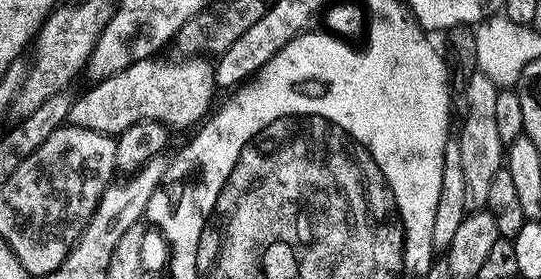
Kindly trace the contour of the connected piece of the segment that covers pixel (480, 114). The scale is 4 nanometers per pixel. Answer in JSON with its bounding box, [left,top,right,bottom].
[458,71,506,211]

